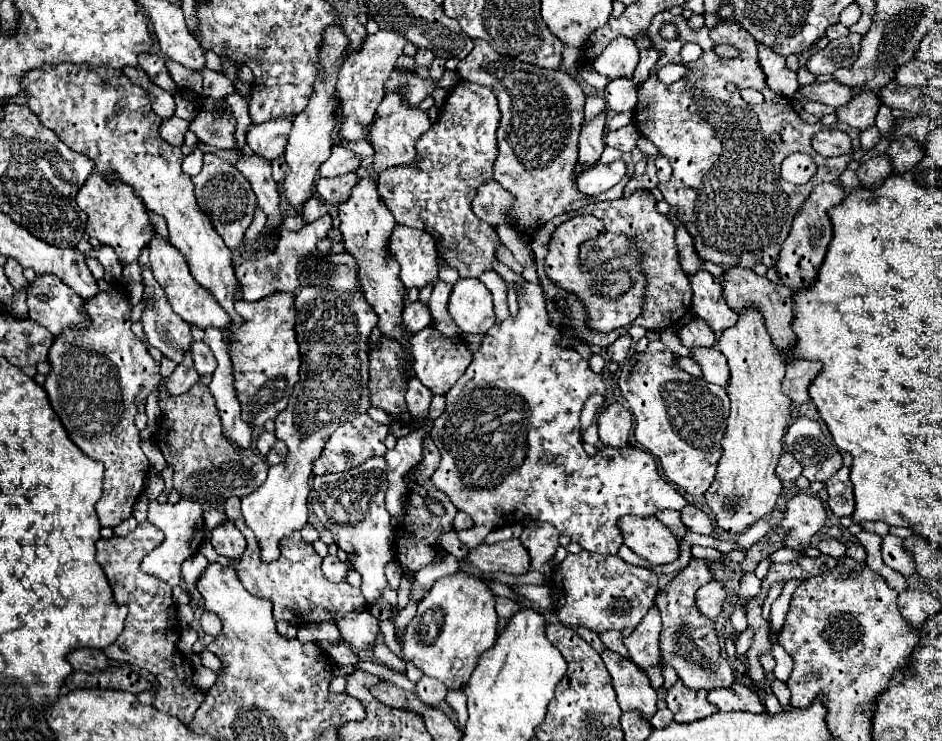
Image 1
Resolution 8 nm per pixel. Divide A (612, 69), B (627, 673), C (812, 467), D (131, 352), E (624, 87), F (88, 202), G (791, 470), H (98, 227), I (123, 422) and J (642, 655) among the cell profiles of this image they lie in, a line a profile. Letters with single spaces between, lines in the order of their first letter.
A
B
C
D I
E
F H
G
J

